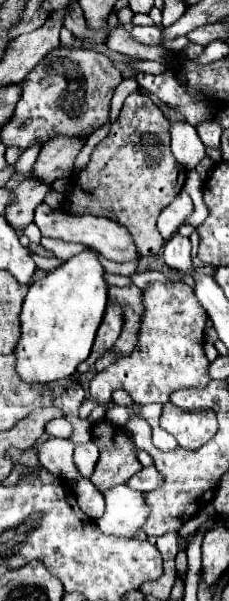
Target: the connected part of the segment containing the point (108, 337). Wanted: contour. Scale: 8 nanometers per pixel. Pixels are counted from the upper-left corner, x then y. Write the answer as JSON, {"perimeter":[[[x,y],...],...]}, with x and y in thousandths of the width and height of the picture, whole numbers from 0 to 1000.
{"perimeter":[[[476,507],[476,511],[459,514],[459,527],[450,527],[441,544],[432,544],[432,551],[424,551],[424,561],[415,561],[415,571],[406,571],[406,581],[397,581],[397,591],[345,607],[345,614],[336,614],[345,621],[389,617],[389,614],[415,607],[415,601],[424,601],[459,584],[476,584],[476,581],[502,574],[502,567],[511,567],[511,561],[520,561],[520,554],[528,554],[528,544],[537,544],[528,511]]]}

